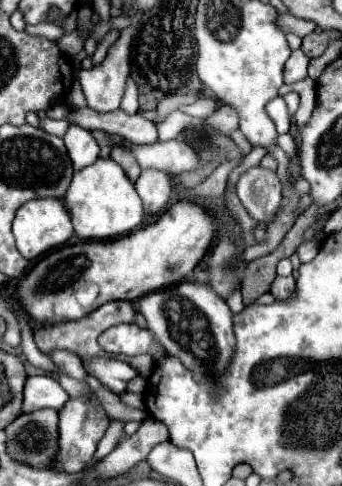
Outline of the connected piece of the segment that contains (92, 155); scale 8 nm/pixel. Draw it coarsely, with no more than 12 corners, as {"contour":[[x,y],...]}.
{"contour":[[69,125],[65,141],[75,171],[95,163],[91,131]]}

